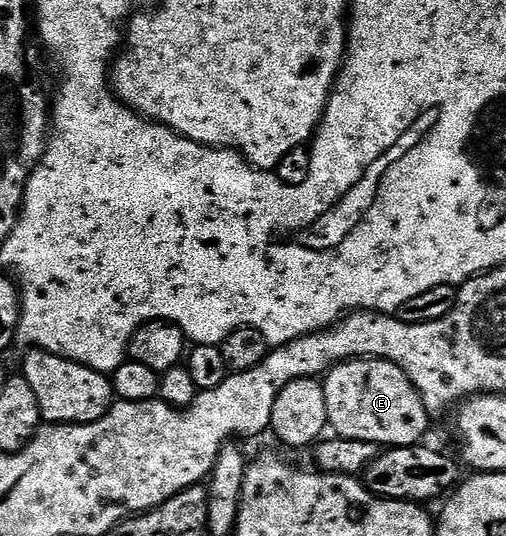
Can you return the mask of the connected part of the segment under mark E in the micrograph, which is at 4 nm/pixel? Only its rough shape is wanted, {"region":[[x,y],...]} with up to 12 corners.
{"region":[[395,363],[324,374],[329,429],[382,447],[426,440],[429,408]]}

